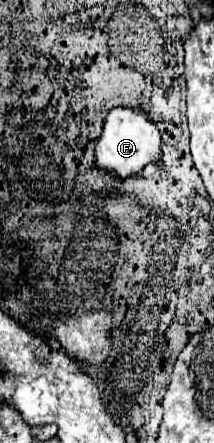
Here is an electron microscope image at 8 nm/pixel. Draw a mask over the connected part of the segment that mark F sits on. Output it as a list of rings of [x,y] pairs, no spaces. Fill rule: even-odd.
[[[114,108],[108,112],[102,136],[96,142],[96,166],[114,180],[126,180],[138,174],[146,164],[162,164],[160,132],[150,122],[150,118],[134,108]]]

